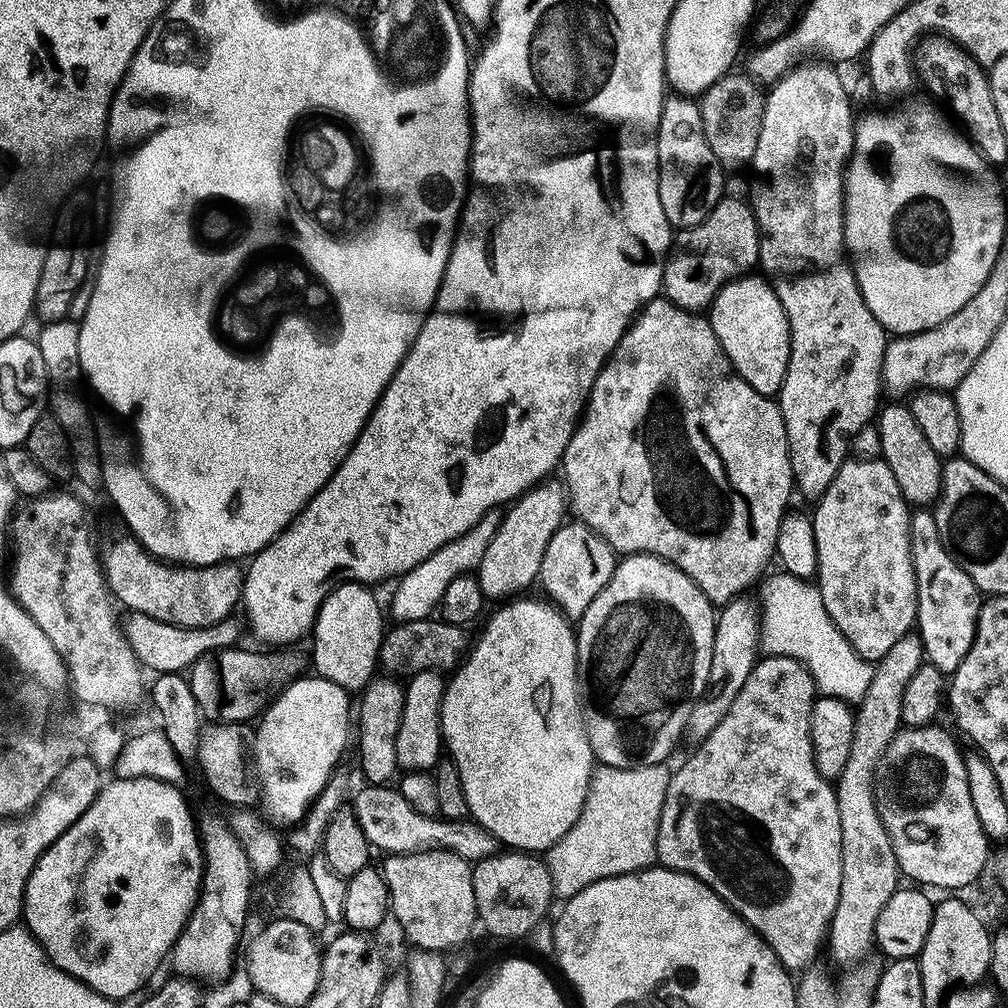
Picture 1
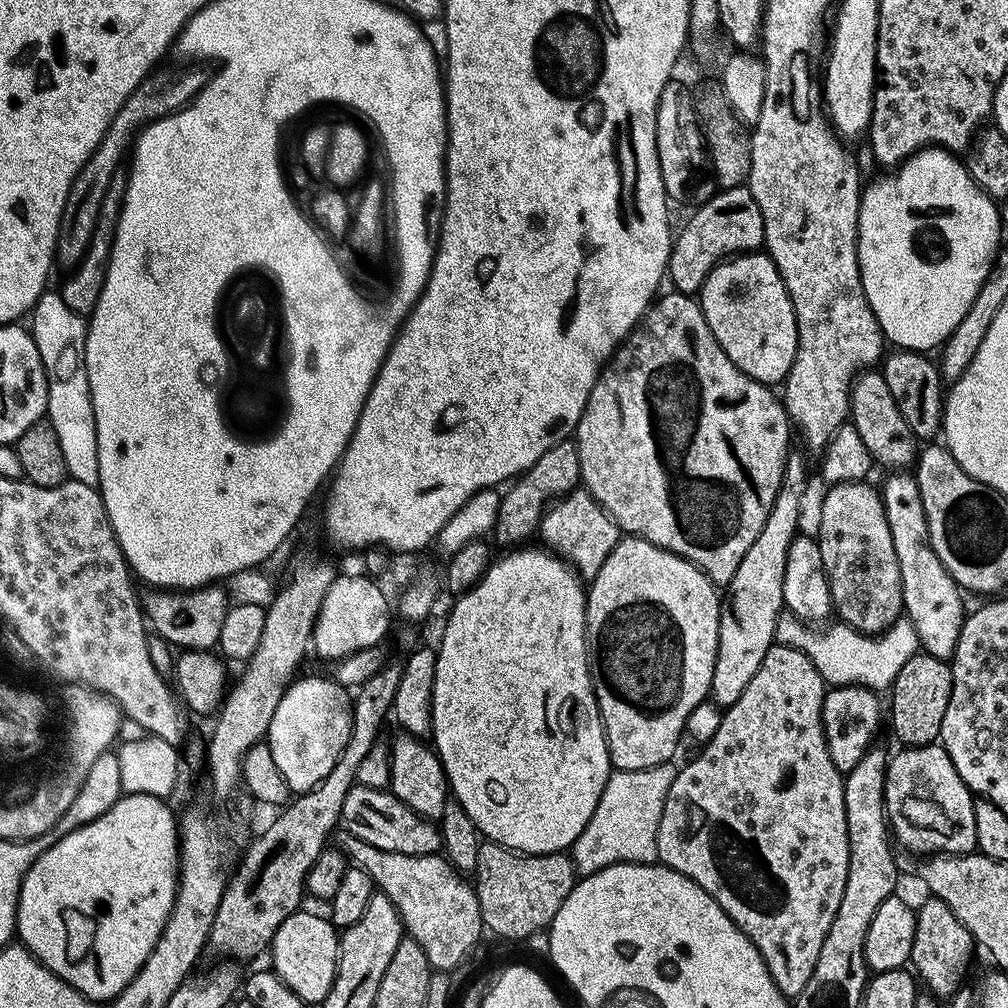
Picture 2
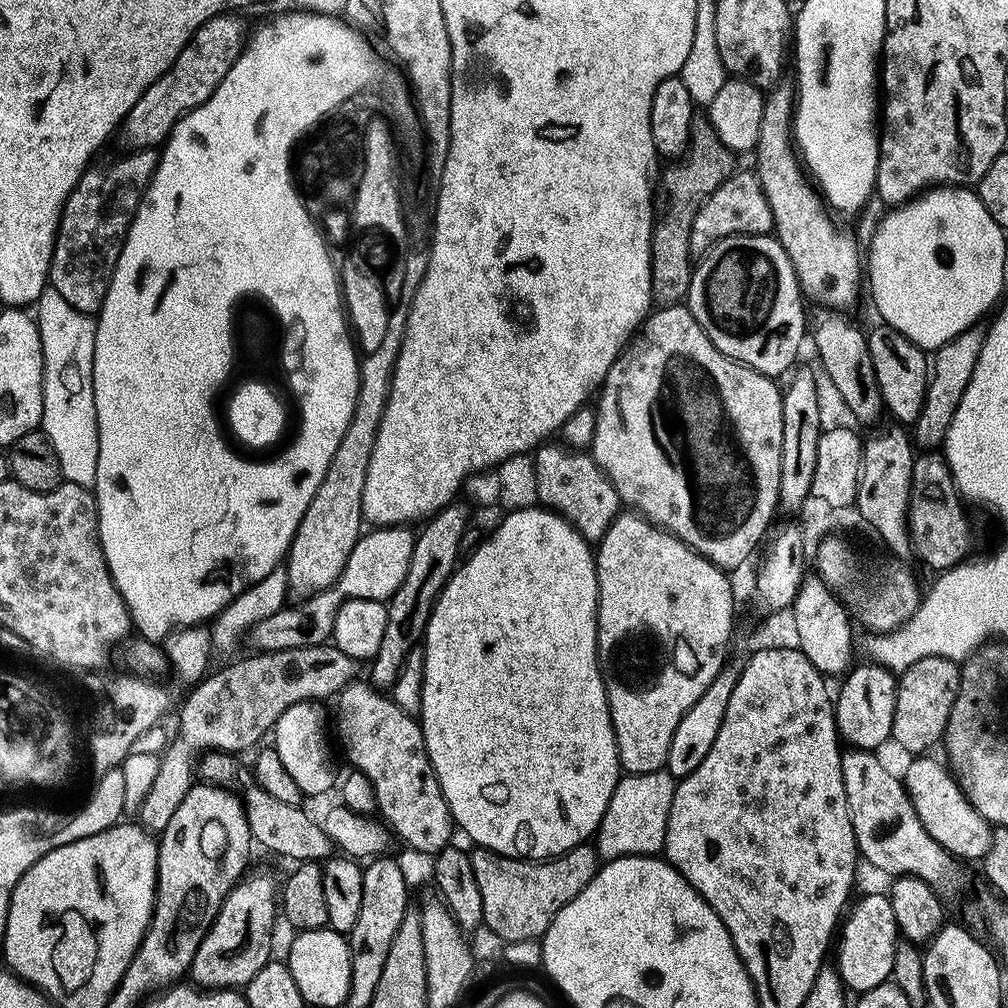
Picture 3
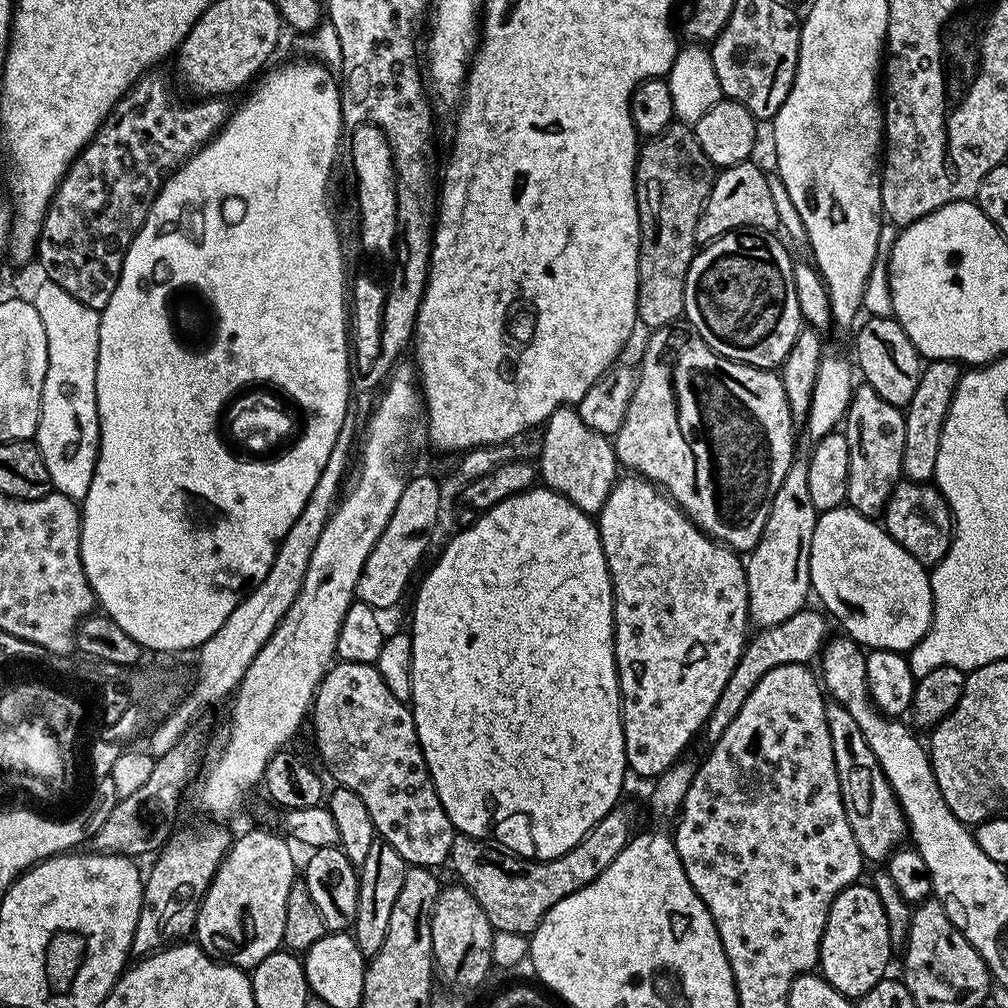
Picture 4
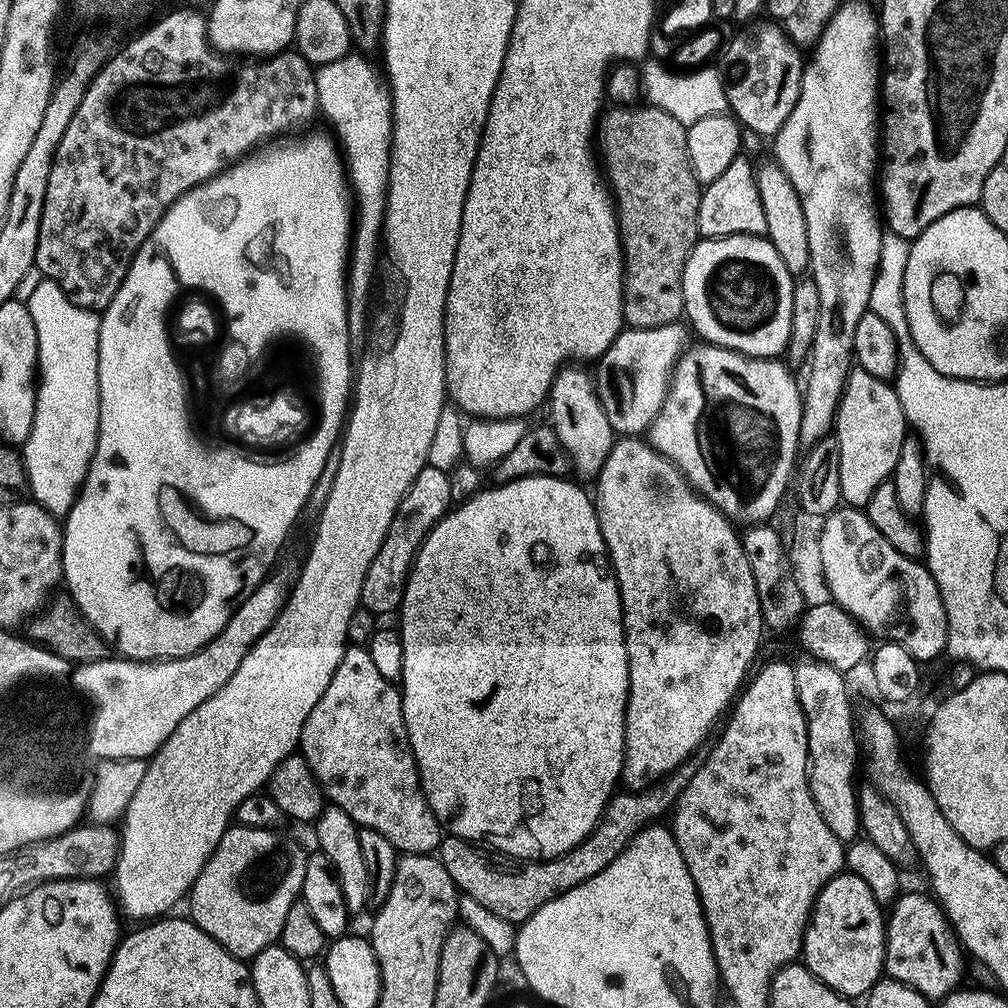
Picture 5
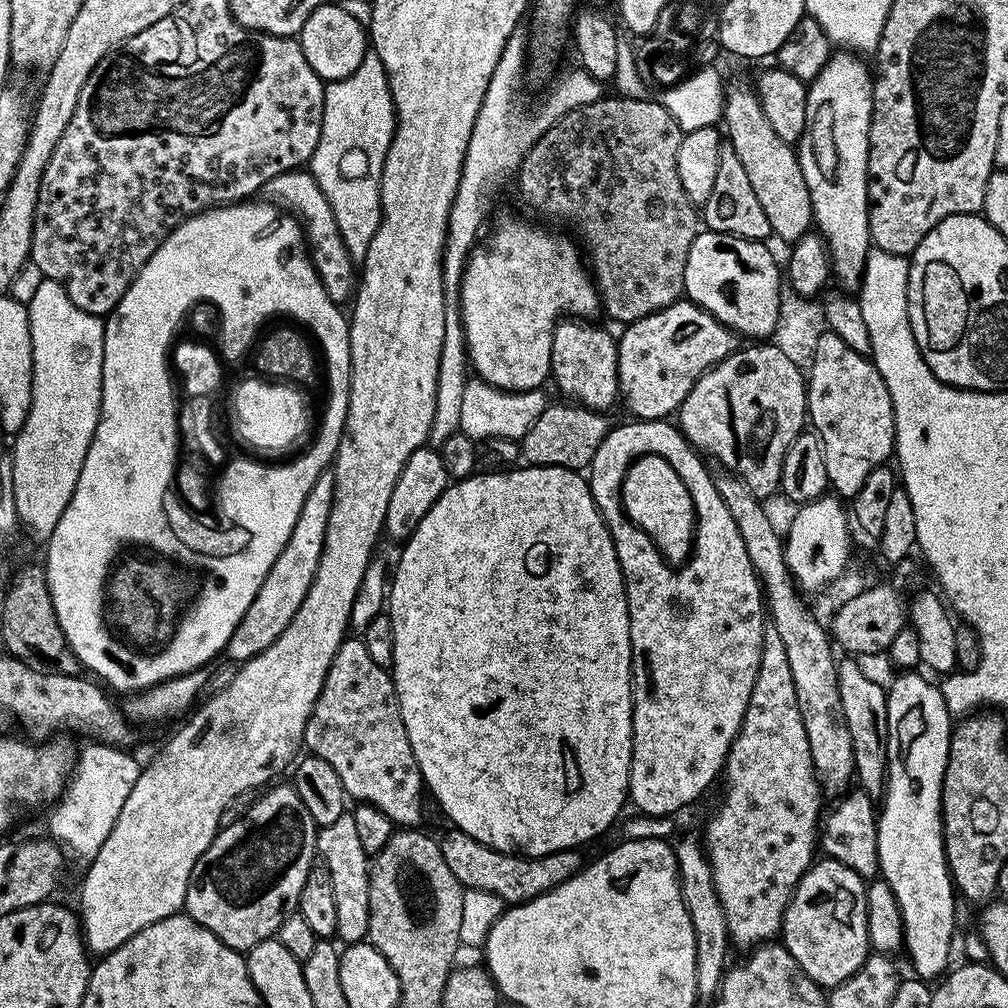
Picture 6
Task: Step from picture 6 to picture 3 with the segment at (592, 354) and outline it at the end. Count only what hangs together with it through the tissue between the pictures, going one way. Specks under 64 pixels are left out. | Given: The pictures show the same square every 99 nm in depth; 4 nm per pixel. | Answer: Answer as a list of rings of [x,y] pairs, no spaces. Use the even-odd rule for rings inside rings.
[[[552,442],[541,443],[534,452],[539,499],[569,520],[585,540],[599,542],[617,519],[616,511],[622,508],[618,492],[587,451],[548,443]]]

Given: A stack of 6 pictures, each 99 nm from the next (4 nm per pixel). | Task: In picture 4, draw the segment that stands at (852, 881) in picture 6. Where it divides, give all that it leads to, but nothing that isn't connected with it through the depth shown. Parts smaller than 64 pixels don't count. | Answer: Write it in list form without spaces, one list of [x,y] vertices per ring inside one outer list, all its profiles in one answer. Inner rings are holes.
[[[857,882],[842,890],[830,906],[820,943],[819,971],[834,990],[859,998],[885,979],[888,963],[894,959],[887,929],[886,913],[871,883]]]

